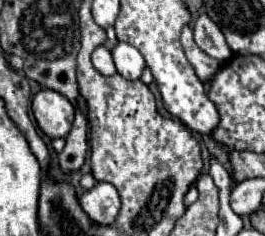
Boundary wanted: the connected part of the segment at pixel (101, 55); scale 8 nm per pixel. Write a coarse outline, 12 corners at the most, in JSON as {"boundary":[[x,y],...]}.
{"boundary":[[97,47],[91,55],[93,67],[101,75],[115,75],[107,47]]}

